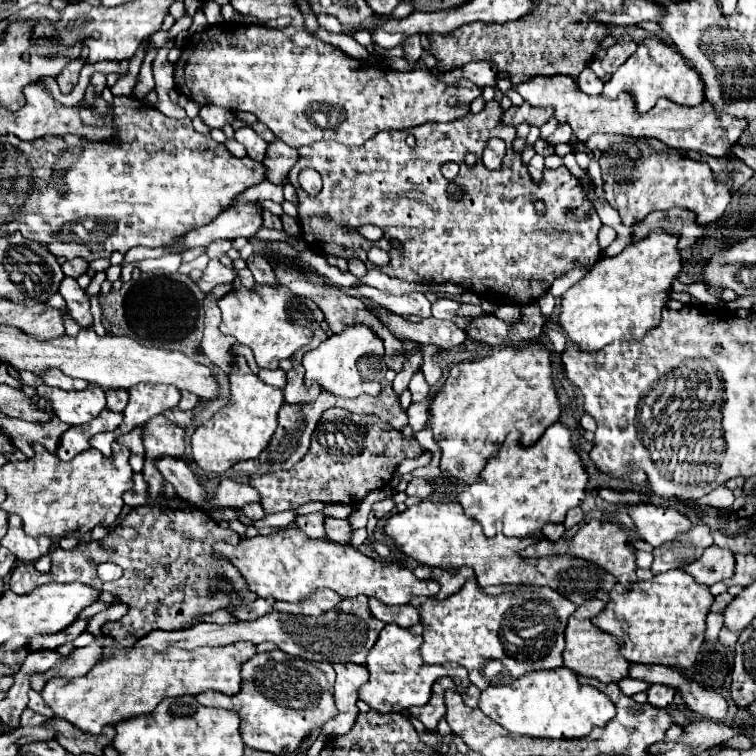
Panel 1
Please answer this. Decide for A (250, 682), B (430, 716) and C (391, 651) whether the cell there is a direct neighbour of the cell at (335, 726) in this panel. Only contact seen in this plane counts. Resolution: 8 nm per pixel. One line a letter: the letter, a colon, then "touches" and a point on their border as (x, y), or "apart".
A: touches (333, 697)
B: apart
C: touches (364, 682)

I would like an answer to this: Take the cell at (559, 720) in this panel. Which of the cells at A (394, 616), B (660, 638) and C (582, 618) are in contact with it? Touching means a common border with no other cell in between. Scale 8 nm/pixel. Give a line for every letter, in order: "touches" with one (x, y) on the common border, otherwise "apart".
A: apart
B: apart
C: touches (570, 669)

